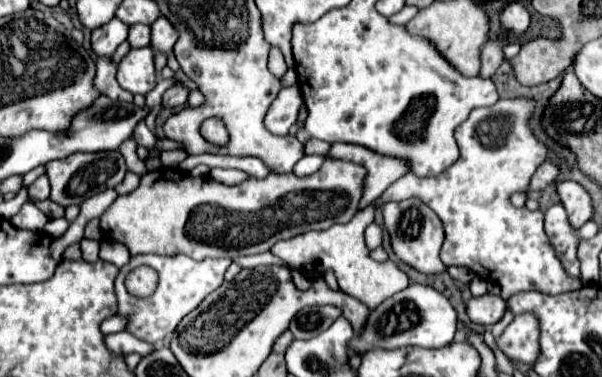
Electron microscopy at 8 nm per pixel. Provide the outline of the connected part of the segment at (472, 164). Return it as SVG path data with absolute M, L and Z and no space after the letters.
M500 99L494 107L480 107L470 113L470 119L462 123L456 131L458 147L460 147L460 159L442 171L442 175L436 177L416 177L406 173L404 177L396 179L378 199L378 205L384 205L388 201L404 201L410 197L416 197L424 201L436 215L440 217L444 225L444 245L442 245L442 261L446 267L458 265L458 267L468 267L476 275L490 279L500 285L502 293L500 297L506 301L516 293L522 291L540 291L548 295L558 295L564 291L574 291L582 287L580 279L572 279L566 275L562 269L562 263L554 255L554 249L544 233L544 213L542 211L528 211L518 209L510 203L510 195L516 191L526 191L530 185L532 175L536 169L546 161L546 147L540 143L532 129L528 127L528 121L534 111L534 101L532 99Z

